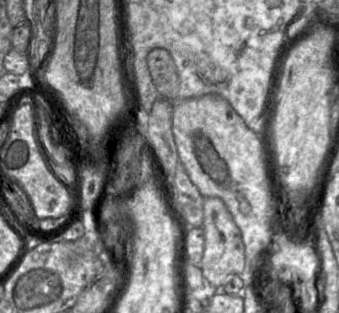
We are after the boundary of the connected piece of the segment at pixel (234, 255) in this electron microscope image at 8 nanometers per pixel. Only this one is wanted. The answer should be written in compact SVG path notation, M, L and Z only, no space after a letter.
M218 197L204 198L204 254L200 264L204 278L211 286L221 289L234 275L245 274L245 246L242 233L224 201Z

